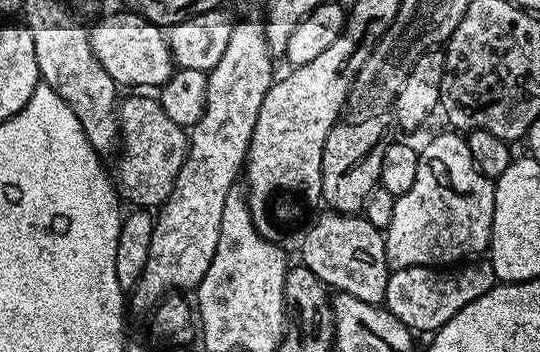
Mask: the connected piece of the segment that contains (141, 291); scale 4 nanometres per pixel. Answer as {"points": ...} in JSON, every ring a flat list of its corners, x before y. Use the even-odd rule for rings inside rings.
{"points":[[238,21,231,32,231,41,227,43,227,49,223,52,223,56,219,59,219,64,215,64,213,70,208,71,209,79,207,80,207,104,203,108,203,116,191,128,189,134,189,151,183,160,183,168,179,168,179,176,175,180,175,188,171,188,171,196,156,211,155,221,153,224,153,235,151,236,151,256,147,260,147,268,143,268,143,276,139,276,139,284,131,291,131,306,137,310,152,311,155,306,166,295,174,292,196,291,197,285,203,280,203,276,207,276,207,268,211,268,211,260,215,256,215,248,219,244,219,228,223,224,223,204,227,204,227,196,238,185,239,179,243,174,245,157,249,151,251,144,251,136,255,132,255,120,259,120,259,108,263,108,263,96,270,88,273,87,275,81,275,73,273,74,274,55,269,48,269,42,265,38,265,28,260,21,257,22,241,22]]}

